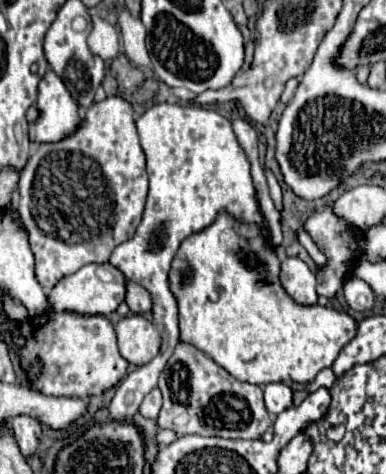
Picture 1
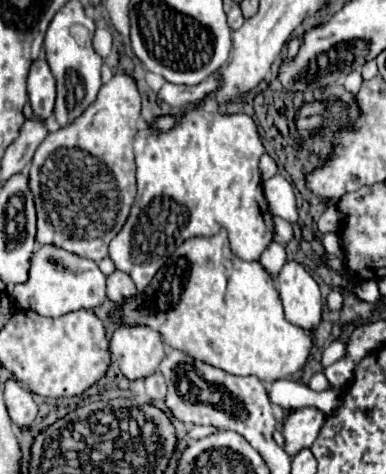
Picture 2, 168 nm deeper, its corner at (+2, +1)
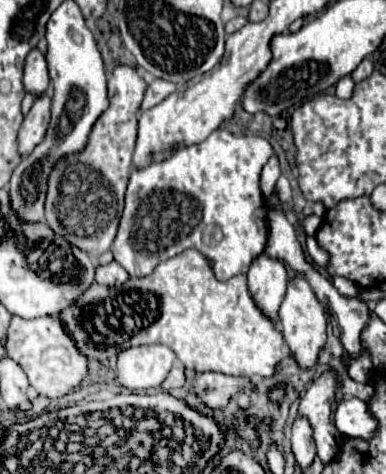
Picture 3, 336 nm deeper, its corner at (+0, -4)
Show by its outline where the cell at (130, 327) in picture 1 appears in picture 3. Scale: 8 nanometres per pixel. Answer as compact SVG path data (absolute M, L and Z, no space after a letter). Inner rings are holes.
M138 345L118 355L118 381L130 391L156 389L172 369L176 355L166 345Z

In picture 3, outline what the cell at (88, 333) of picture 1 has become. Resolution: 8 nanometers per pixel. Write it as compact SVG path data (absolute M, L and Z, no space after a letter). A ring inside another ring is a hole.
M12 317L4 349L6 355L22 367L32 389L48 399L68 395L68 391L74 391L88 375L88 357L80 353L76 341L66 331L66 325L60 317L38 317L38 319Z

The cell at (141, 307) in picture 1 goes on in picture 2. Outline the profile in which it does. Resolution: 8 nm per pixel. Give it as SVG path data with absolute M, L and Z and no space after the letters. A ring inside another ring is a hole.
M114 270L106 276L106 296L112 302L122 302L124 298L130 298L136 294L136 288L132 284L132 278L126 272Z

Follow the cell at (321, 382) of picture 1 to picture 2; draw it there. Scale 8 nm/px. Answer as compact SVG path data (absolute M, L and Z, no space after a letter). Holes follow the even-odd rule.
M332 342L326 350L324 350L324 356L322 356L322 366L330 366L334 364L336 360L344 358L346 356L346 344L344 342Z

